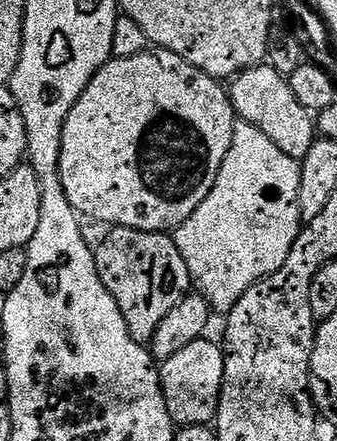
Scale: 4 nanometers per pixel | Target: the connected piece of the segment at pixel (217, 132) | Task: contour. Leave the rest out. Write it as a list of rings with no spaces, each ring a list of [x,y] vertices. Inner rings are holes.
[[[147,49],[138,53],[136,56],[109,59],[100,68],[100,72],[90,81],[90,85],[84,90],[82,97],[78,97],[78,101],[74,105],[74,109],[70,109],[70,113],[66,117],[64,128],[62,129],[62,149],[60,150],[62,189],[66,193],[66,197],[76,211],[76,214],[85,220],[97,219],[98,222],[108,223],[107,225],[111,225],[112,227],[129,227],[130,229],[138,229],[139,231],[168,233],[184,224],[186,217],[190,217],[190,213],[194,213],[194,209],[198,209],[198,205],[202,205],[202,201],[206,201],[210,189],[214,189],[214,181],[222,169],[222,161],[230,149],[230,141],[234,137],[234,129],[238,122],[237,113],[232,108],[232,100],[229,92],[225,88],[223,91],[220,87],[223,86],[217,80],[213,79],[211,75],[206,74],[205,71],[199,71],[197,67],[190,65],[182,57],[178,57],[169,51]],[[162,111],[178,113],[178,115],[186,117],[188,121],[192,121],[202,131],[202,135],[204,135],[210,151],[136,151],[136,143],[138,143],[138,137],[140,137],[142,129],[146,127],[146,123],[154,115],[158,115]]]

